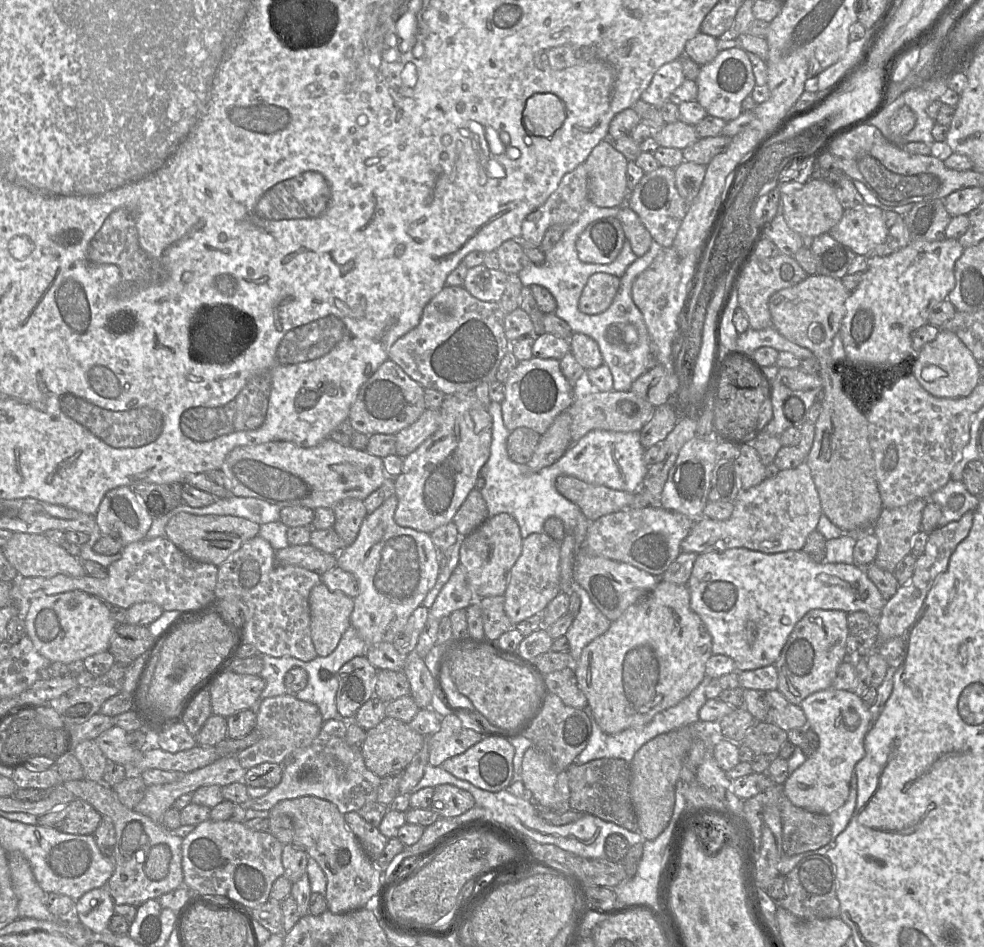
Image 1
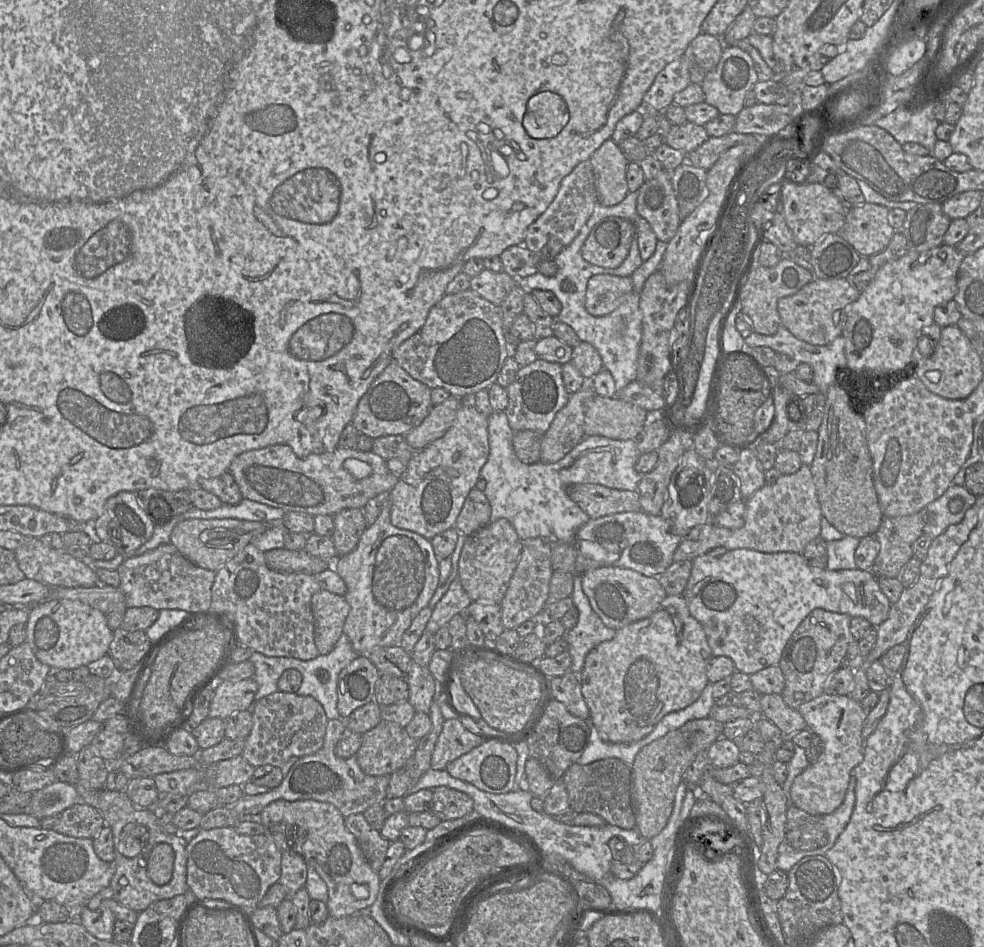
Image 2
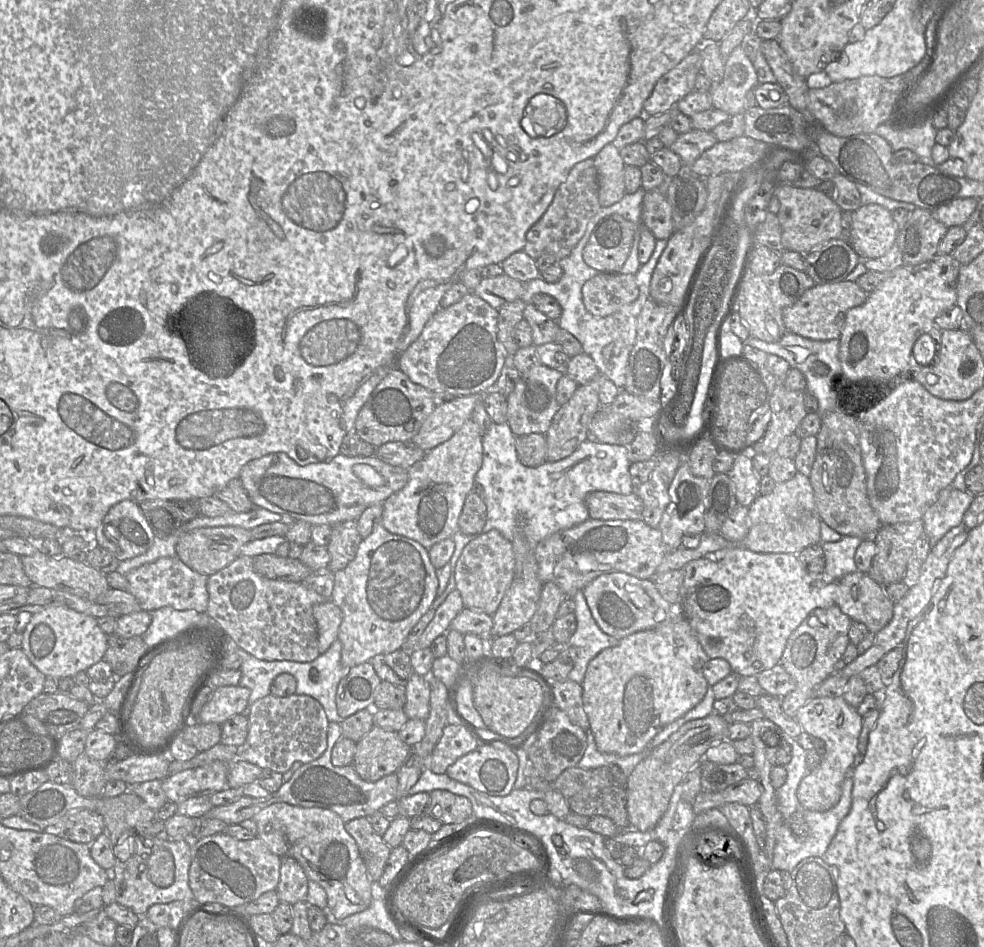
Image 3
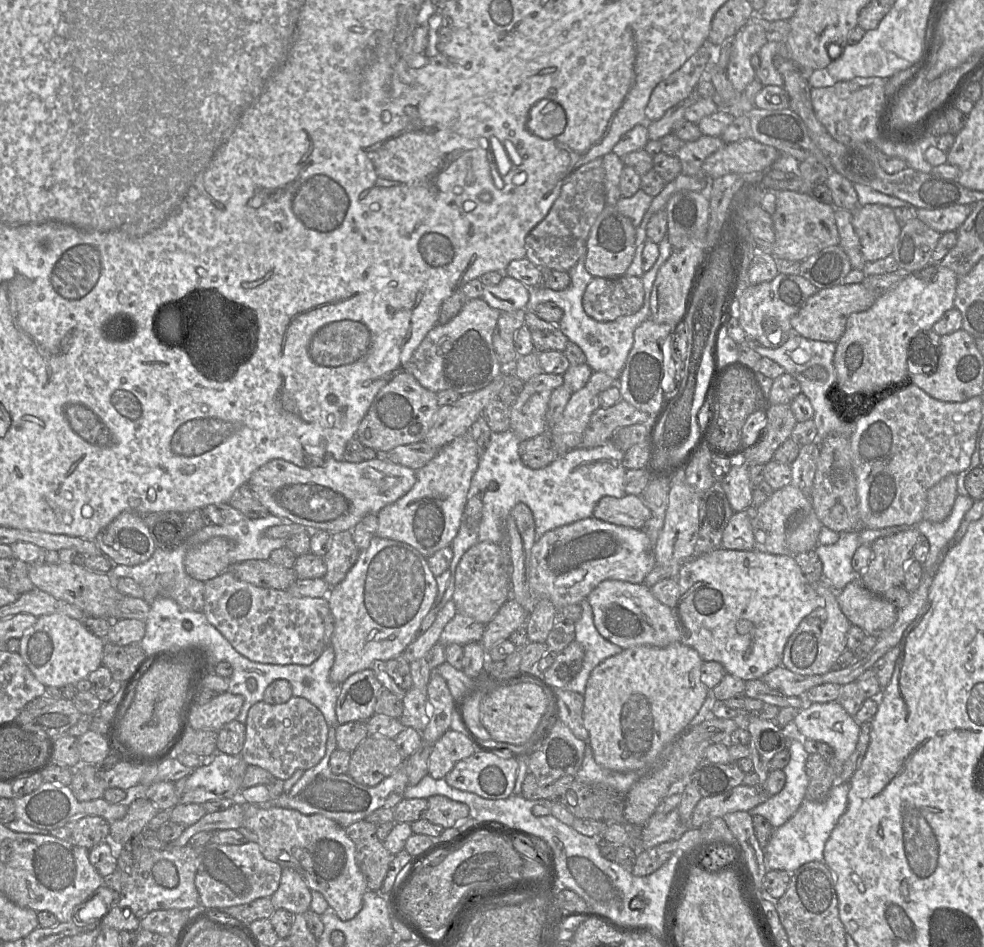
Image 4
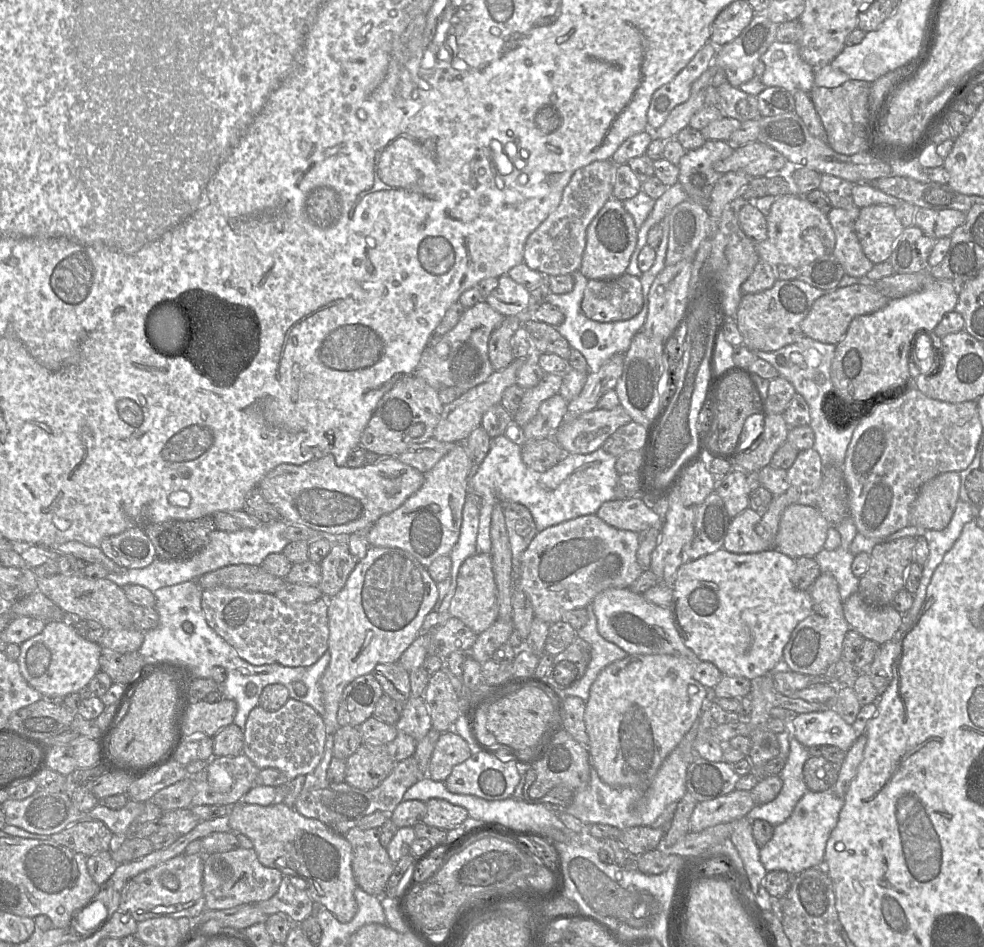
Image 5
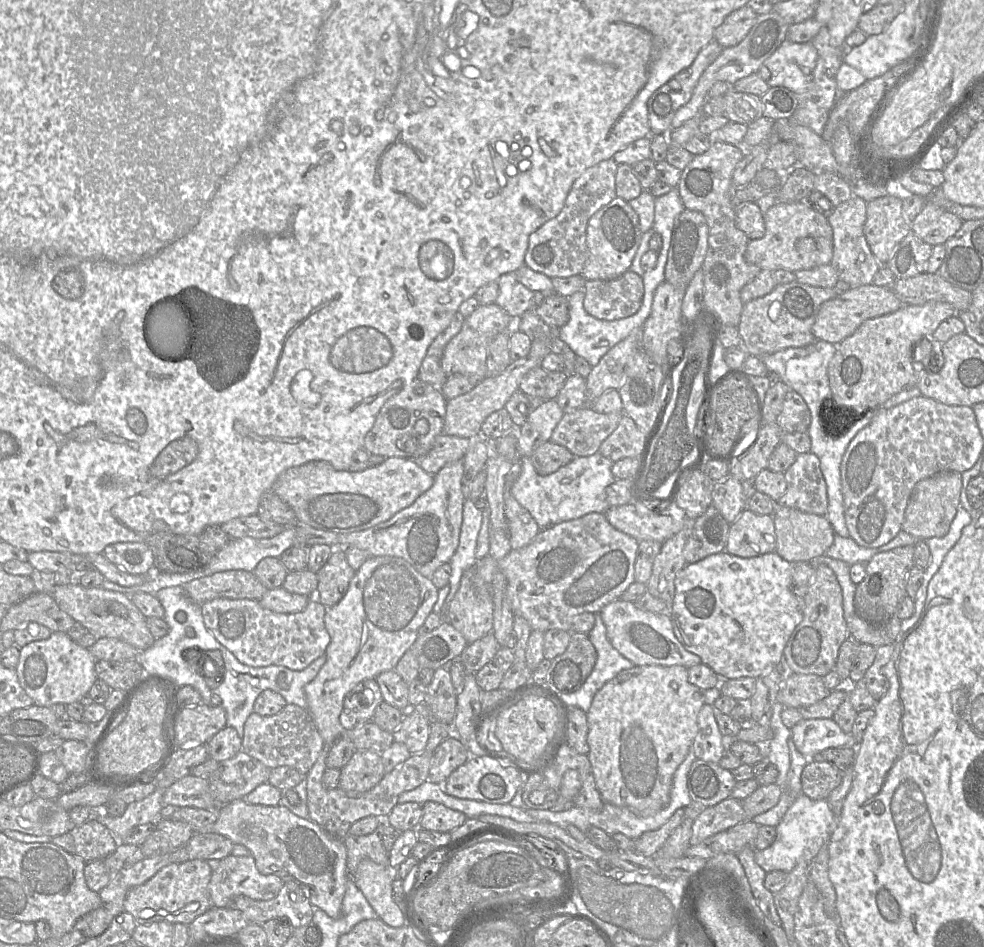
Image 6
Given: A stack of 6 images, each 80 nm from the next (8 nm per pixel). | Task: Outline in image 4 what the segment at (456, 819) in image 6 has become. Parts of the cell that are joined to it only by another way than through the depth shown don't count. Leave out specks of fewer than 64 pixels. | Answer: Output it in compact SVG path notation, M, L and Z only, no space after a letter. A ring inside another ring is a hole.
M433 795L428 798L428 809L424 813L424 818L433 824L445 829L460 824L468 817L469 807L464 803L443 795Z

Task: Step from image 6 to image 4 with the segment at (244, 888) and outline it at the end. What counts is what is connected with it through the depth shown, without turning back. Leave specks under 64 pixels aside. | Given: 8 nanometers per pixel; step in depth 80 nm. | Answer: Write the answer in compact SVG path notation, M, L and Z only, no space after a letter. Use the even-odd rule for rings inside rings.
M209 842L196 850L198 867L195 886L199 893L201 911L228 908L271 897L279 887L282 867L264 857L257 842L241 845Z

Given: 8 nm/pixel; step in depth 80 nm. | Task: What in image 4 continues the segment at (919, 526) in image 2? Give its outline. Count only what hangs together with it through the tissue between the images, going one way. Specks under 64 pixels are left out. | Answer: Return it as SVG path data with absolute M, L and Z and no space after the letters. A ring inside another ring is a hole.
M914 528L876 539L871 545L870 562L861 574L863 585L880 596L903 585L919 535L918 529Z

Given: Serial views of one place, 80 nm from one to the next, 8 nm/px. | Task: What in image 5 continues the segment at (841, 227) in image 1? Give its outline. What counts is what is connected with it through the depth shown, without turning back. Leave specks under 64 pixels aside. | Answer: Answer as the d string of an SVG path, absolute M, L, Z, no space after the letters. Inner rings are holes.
M875 204L860 209L855 221L855 232L861 248L874 264L887 261L895 240L904 227L895 215L895 207Z

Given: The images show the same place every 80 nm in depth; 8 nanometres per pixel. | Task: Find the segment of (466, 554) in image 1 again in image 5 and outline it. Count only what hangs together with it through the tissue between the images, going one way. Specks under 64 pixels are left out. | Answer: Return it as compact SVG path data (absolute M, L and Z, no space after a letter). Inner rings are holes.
M475 553L462 563L448 612L451 617L461 620L476 635L481 634L495 622L498 615L498 603L490 554Z

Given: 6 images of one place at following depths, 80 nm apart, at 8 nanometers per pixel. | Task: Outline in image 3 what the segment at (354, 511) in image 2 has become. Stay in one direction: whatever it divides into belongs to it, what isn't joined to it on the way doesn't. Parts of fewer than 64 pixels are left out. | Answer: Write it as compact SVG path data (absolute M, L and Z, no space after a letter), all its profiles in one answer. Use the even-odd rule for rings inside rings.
M357 520L333 525L331 539L327 546L330 554L327 571L334 574L344 569L354 559L361 540Z

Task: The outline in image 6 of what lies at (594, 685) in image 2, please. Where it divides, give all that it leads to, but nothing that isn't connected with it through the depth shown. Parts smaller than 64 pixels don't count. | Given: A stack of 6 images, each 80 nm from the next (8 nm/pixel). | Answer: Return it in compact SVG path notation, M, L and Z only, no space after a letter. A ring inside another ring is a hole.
M634 665L597 691L586 713L588 759L604 802L627 807L642 817L655 814L669 803L674 773L692 750L698 731L697 719L704 705L704 691L688 681L688 670L681 665Z

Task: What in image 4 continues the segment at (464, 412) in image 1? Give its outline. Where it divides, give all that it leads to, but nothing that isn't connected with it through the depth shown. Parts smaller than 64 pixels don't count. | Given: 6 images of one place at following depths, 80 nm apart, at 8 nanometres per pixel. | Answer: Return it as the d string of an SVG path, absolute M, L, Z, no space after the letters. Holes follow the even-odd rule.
M470 431L457 437L440 448L438 453L425 466L416 471L414 486L400 499L383 507L378 517L376 536L407 543L423 556L430 557L436 551L451 546L463 522L464 508L469 497L471 479L479 465L479 448Z

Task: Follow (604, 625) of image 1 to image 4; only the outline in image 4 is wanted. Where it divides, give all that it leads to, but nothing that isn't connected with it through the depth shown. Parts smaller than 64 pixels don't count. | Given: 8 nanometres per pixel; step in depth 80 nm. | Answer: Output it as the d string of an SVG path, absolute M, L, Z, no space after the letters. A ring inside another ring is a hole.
M587 599L580 601L582 614L575 622L575 639L584 648L583 664L578 674L564 687L584 695L592 670L606 658L619 654L623 649L605 639L596 629L593 610Z

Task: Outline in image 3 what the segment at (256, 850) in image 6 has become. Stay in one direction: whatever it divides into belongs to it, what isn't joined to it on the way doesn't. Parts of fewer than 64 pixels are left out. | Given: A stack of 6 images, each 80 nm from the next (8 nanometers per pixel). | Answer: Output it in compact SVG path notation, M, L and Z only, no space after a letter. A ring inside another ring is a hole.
M274 803L252 818L257 826L257 837L270 851L280 858L294 858L303 868L308 880L318 883L327 894L328 914L344 919L369 907L376 893L374 883L369 879L366 866L359 853L356 841L346 831L345 823L335 812L319 807L301 807L287 803Z

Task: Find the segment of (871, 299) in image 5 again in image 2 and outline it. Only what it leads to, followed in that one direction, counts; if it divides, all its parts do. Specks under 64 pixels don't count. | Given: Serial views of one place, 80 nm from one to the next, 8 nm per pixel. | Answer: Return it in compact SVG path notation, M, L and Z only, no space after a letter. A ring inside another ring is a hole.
M814 278L797 293L781 298L777 309L782 325L796 338L811 345L823 346L841 336L846 320L846 306L855 302L860 294L848 279Z

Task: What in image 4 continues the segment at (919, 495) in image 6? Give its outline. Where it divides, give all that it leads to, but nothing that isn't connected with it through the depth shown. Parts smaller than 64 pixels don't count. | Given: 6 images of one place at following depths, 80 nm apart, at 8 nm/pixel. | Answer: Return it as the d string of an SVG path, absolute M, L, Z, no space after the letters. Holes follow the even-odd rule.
M949 474L927 492L923 519L939 523L946 520L953 509L957 492L957 475Z

